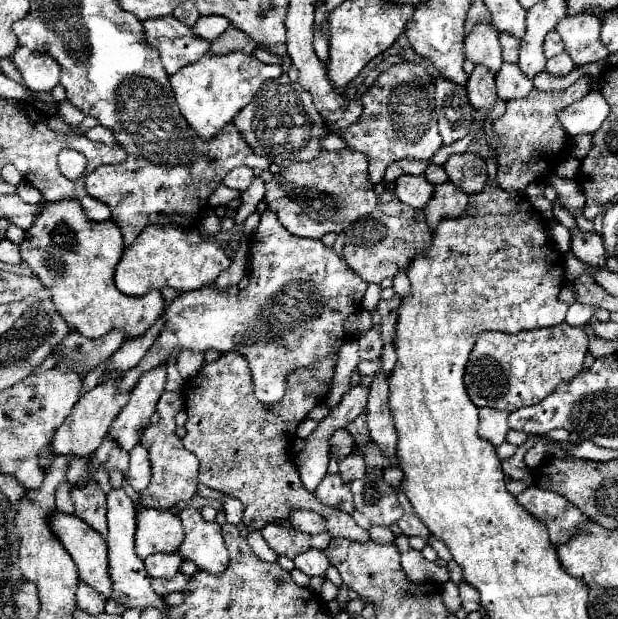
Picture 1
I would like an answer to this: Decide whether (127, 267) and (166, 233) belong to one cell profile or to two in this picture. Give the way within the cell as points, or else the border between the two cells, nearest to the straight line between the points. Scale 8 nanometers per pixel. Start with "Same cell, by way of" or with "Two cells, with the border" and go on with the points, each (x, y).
Same cell, by way of (162, 250), (168, 236)

